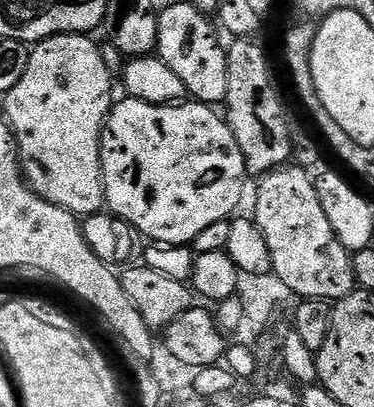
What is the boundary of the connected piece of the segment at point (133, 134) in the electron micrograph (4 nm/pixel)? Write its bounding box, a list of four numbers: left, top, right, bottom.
[99,97,248,245]

